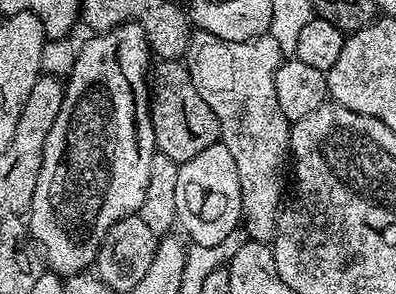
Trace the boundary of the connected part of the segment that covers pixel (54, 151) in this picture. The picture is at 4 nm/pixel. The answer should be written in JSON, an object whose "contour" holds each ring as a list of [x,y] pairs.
{"contour":[[[120,24],[108,32],[92,34],[85,39],[82,50],[78,54],[78,62],[74,62],[72,71],[66,77],[64,84],[64,101],[62,110],[58,110],[58,118],[54,118],[54,126],[50,126],[50,134],[46,134],[46,146],[42,150],[42,170],[38,174],[38,186],[34,186],[34,198],[31,208],[26,212],[28,231],[42,253],[42,260],[60,275],[67,278],[80,273],[87,273],[95,265],[96,255],[102,246],[102,238],[118,222],[127,216],[135,216],[142,206],[142,198],[146,198],[146,182],[150,182],[150,162],[156,155],[154,142],[154,126],[152,125],[152,110],[150,107],[150,49],[148,39],[140,24]]]}

